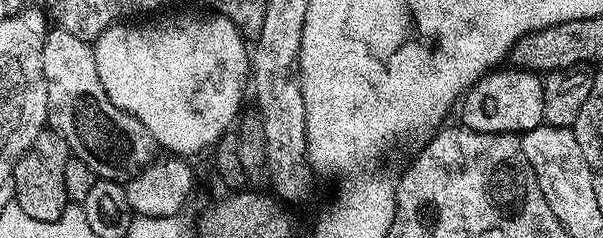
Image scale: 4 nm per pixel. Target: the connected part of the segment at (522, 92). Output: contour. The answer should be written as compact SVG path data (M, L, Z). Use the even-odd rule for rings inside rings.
M493 69L488 72L487 75L483 75L483 77L475 83L468 91L464 92L462 96L462 102L458 107L458 115L460 111L460 119L459 122L463 124L465 127L469 127L472 131L481 131L482 133L498 133L499 135L511 135L513 133L523 133L525 131L529 131L530 129L534 129L535 127L541 126L544 123L544 110L542 109L542 89L544 88L543 78L537 72L534 71L526 71L523 69L507 69L508 71L504 71L505 69Z

